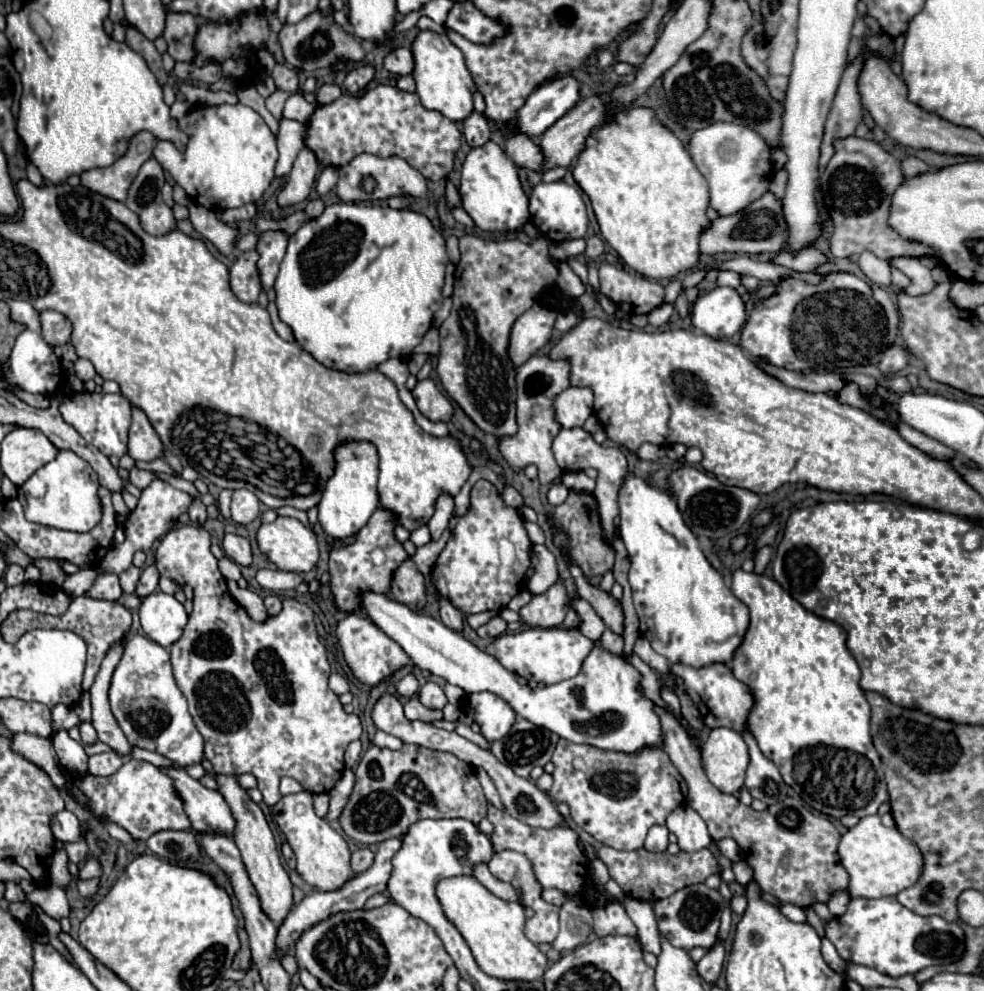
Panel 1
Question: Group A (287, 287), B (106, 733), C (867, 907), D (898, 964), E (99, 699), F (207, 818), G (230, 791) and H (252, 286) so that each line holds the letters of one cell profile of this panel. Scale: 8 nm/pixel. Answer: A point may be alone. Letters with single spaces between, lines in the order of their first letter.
A
B E
C D
F
G
H

